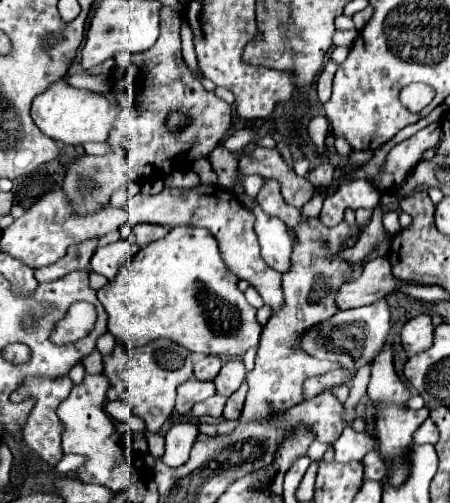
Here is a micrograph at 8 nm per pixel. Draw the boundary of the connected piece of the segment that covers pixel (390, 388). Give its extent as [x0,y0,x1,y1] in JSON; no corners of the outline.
[367,346,429,484]

